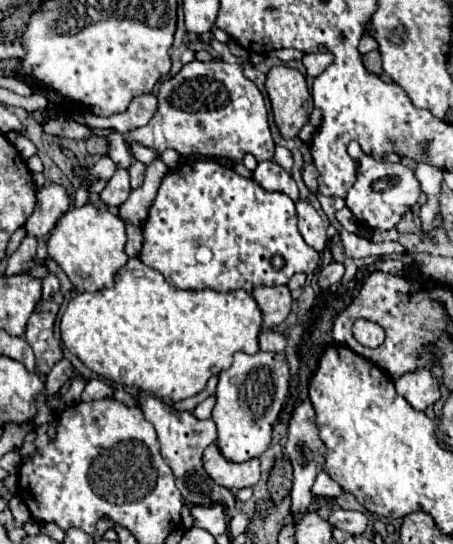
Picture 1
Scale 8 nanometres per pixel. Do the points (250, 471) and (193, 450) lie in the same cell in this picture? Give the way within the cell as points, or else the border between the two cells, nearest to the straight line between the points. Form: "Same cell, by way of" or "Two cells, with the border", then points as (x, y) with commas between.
Two cells, with the border (216, 443), (211, 444), (205, 450), (203, 466), (207, 474), (219, 486), (224, 486), (235, 492)

